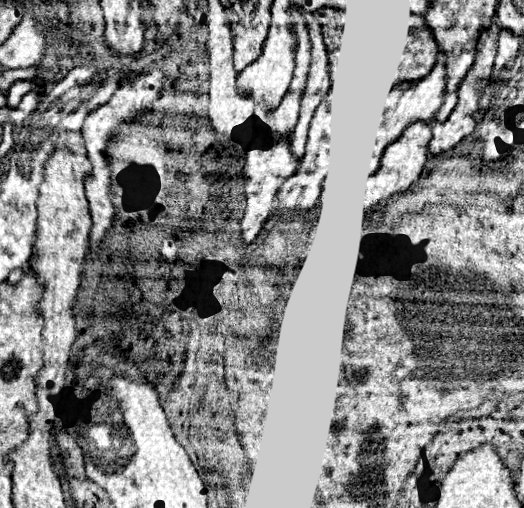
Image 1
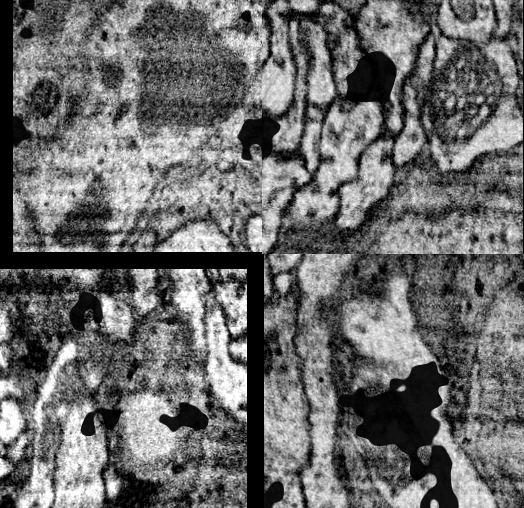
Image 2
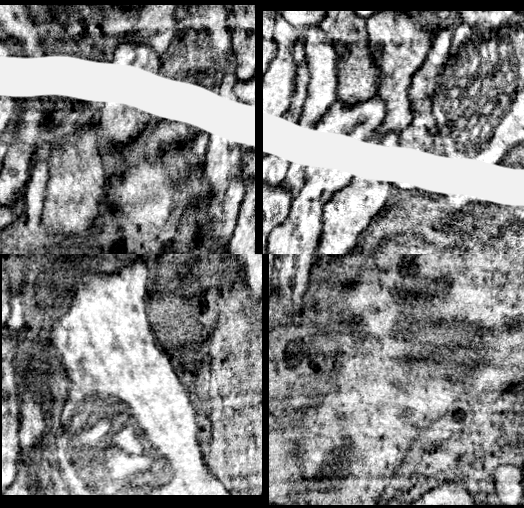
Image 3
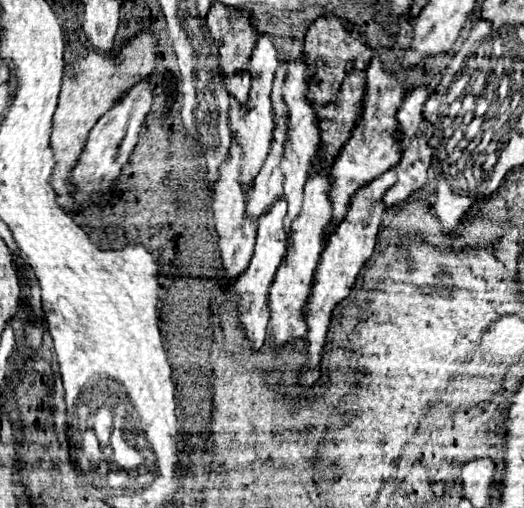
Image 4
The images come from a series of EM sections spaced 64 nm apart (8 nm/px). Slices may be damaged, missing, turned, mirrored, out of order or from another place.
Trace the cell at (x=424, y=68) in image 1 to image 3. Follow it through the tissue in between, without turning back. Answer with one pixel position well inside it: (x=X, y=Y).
(x=358, y=76)

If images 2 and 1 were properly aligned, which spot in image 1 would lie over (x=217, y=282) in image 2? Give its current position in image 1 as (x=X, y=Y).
(x=228, y=22)

